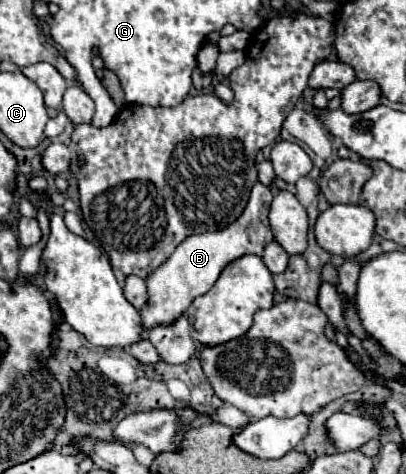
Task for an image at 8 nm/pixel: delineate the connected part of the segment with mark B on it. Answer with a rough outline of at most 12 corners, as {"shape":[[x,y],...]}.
{"shape":[[270,187],[214,233],[190,235],[146,279],[144,329],[174,323],[234,259],[264,253]]}

